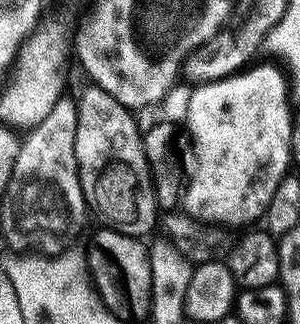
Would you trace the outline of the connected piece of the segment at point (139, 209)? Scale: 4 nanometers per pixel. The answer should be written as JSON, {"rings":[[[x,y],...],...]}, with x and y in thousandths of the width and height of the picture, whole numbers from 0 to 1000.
{"rings":[[[290,259],[247,293],[260,395],[247,407],[247,481],[267,534],[267,565],[280,611],[297,639],[337,673],[350,701],[427,722],[437,735],[477,738],[527,698],[527,639],[513,605],[507,534],[480,478],[470,392],[453,392],[453,377],[437,343],[393,321],[360,284],[317,259]]]}

